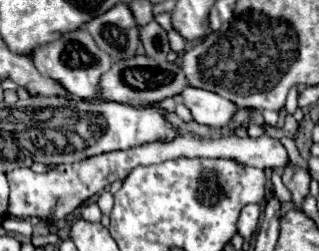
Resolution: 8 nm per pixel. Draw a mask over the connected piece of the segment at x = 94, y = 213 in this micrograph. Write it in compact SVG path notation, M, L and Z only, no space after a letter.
M86 202L86 204L82 206L82 218L88 222L99 222L102 218L102 212L100 212L98 204Z

